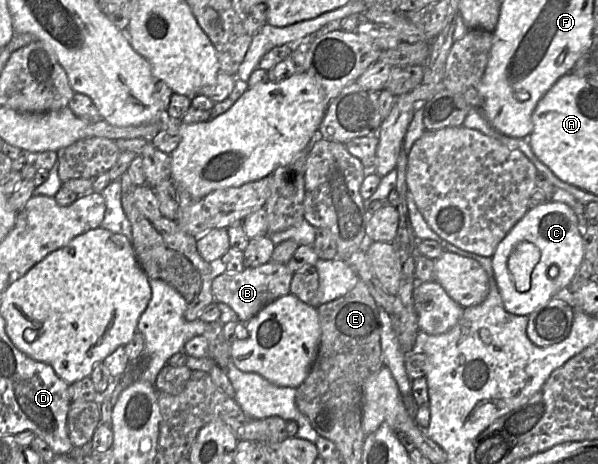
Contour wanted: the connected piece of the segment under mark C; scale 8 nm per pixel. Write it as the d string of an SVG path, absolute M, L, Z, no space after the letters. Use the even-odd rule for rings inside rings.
M551 200L530 208L500 241L491 257L495 282L505 310L517 316L529 316L553 298L563 298L563 293L569 290L582 258L582 235L577 217L569 205ZM522 242L530 242L540 252L540 259L531 274L531 286L526 292L515 289L508 269L512 251Z

